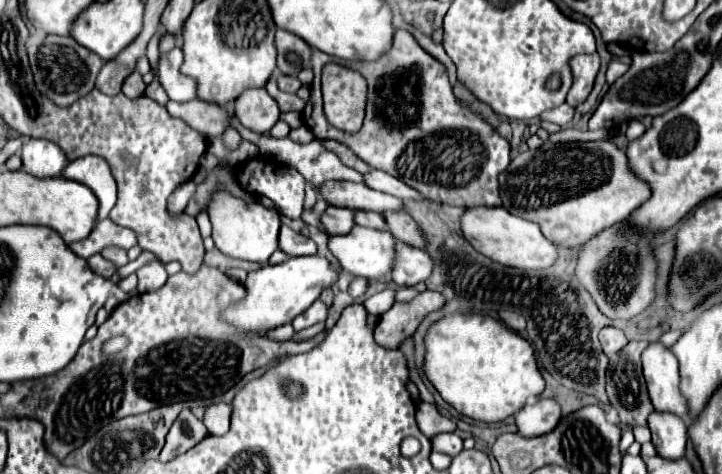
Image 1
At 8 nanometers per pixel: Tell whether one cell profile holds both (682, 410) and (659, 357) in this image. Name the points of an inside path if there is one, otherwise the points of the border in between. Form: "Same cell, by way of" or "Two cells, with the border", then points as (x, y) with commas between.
Same cell, by way of (675, 403)

